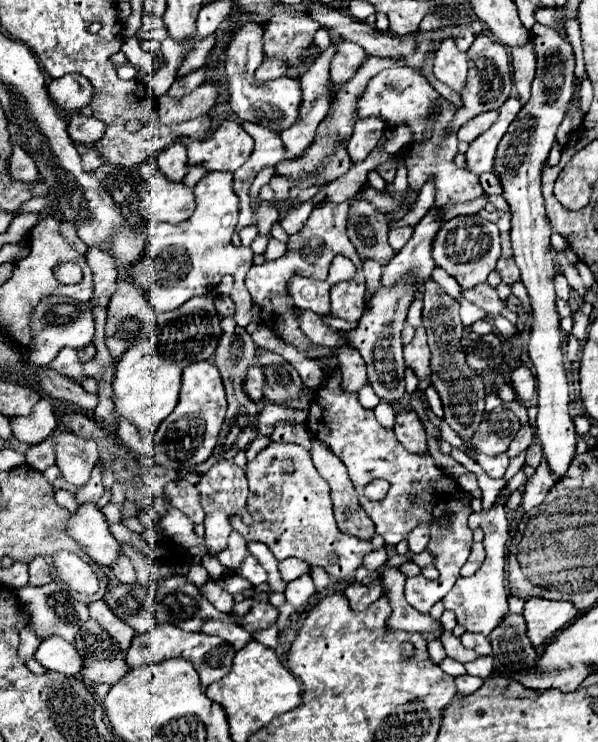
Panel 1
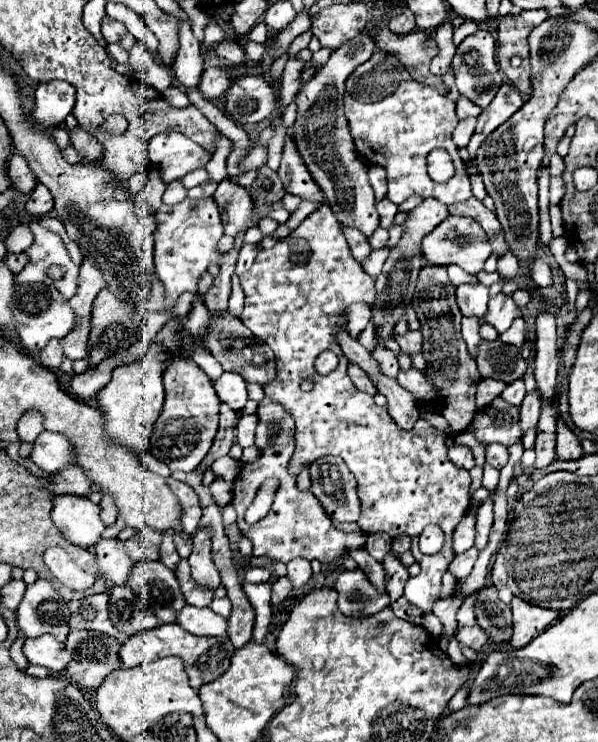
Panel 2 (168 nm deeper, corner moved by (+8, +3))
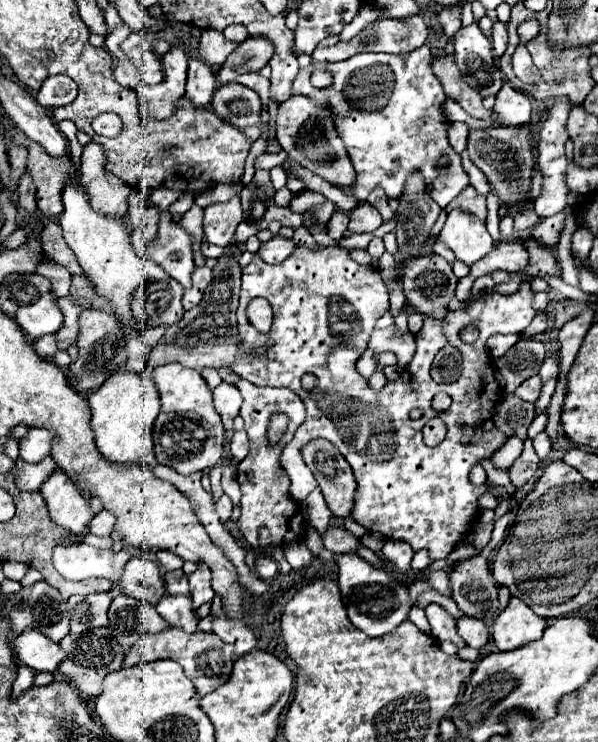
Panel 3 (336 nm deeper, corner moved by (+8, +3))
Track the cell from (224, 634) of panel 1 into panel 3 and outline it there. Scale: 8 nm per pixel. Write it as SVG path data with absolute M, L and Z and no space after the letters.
M164 595L158 605L156 611L160 617L164 617L168 621L168 625L172 627L180 627L186 633L194 633L198 629L198 619L196 619L196 611L192 611L188 597L184 595Z

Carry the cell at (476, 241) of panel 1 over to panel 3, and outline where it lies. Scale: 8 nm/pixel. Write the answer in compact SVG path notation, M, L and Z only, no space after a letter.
M452 209L448 213L448 221L438 239L448 243L454 255L468 267L490 253L494 247L494 239L490 237L486 223L462 209Z

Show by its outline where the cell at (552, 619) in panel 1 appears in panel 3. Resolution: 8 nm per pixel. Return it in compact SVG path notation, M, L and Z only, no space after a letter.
M512 597L508 607L496 617L492 637L498 651L512 651L542 637L546 621L538 617L522 599Z

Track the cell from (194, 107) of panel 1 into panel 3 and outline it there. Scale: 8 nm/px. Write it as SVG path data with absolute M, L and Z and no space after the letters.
M248 37L240 43L226 59L222 69L218 71L220 83L232 83L238 75L260 71L274 55L274 45L266 37Z

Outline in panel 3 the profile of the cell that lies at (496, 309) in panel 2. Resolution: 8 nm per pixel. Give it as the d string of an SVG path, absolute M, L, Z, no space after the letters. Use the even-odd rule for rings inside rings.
M296 247L280 265L266 265L254 255L242 271L238 337L244 347L232 363L232 371L258 387L288 387L304 401L306 419L280 457L292 487L302 491L302 473L294 473L294 463L300 465L302 459L302 445L310 439L324 437L342 451L354 471L358 489L352 517L372 533L406 541L414 551L426 547L432 559L446 559L462 537L466 539L480 515L478 497L492 487L488 481L472 485L468 479L472 467L484 459L492 459L508 441L498 429L482 429L486 421L494 419L494 407L500 395L500 385L488 361L486 341L496 333L522 333L536 315L532 299L532 287L524 283L516 295L504 297L492 291L466 301L464 309L452 311L444 319L428 317L424 329L416 335L412 373L404 369L396 381L387 381L382 391L372 391L368 381L356 371L356 361L368 347L374 323L388 309L388 289L378 269L358 265L346 249L338 247L318 251ZM256 297L268 299L274 309L268 335L256 331L246 317L246 307ZM468 323L480 331L480 339L472 345L466 345L460 338L460 327ZM268 339L274 341L274 347L266 349L266 363L262 363L262 353L254 353L254 349L266 345ZM446 343L457 347L464 361L462 375L456 383L436 383L430 377L432 359ZM306 373L318 379L310 391L302 387L302 375ZM438 391L446 391L452 397L448 411L438 413L428 407ZM416 405L424 407L424 417L412 421L408 411ZM436 415L444 419L448 433L440 445L428 447L422 441L422 427Z

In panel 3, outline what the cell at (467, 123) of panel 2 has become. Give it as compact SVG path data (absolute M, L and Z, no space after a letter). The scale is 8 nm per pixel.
M452 123L448 127L448 141L456 153L462 153L466 149L468 139L468 125L466 123Z

